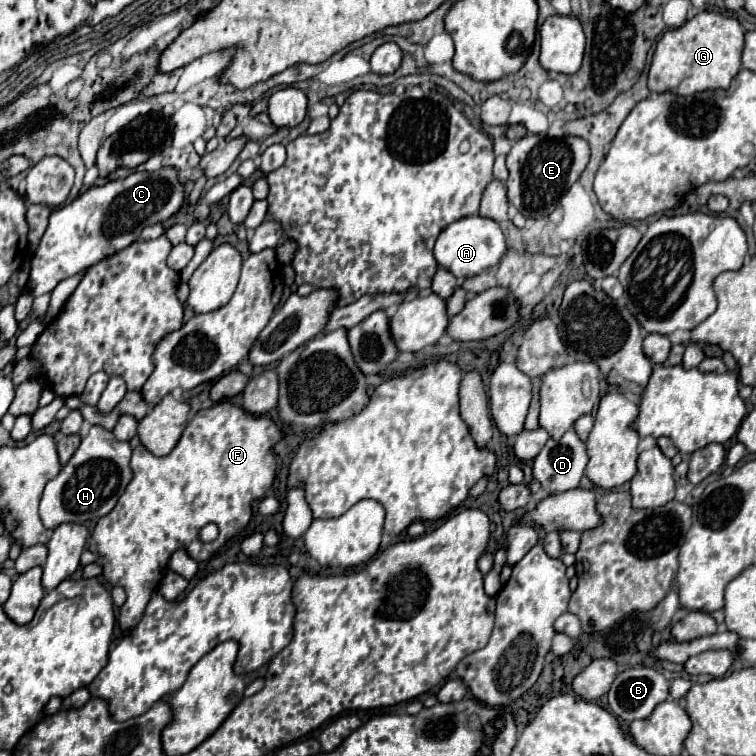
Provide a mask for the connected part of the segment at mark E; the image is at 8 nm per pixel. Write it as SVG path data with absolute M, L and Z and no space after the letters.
M524 136L514 142L512 150L506 156L506 166L510 178L508 186L508 200L526 216L538 218L548 216L560 196L580 178L582 170L586 168L590 158L590 148L582 138L548 138L548 136Z

